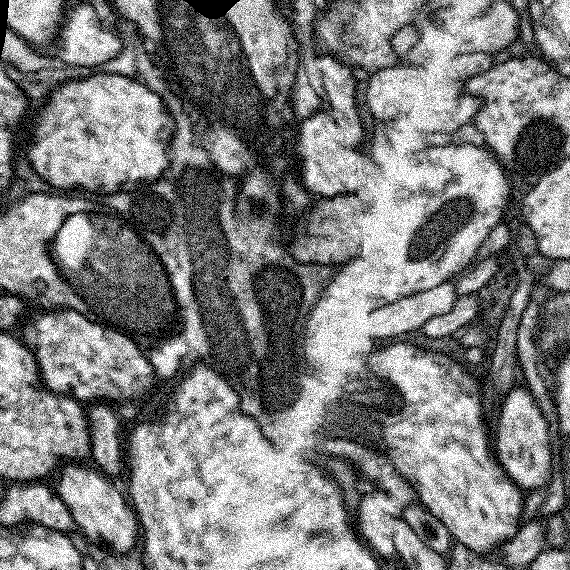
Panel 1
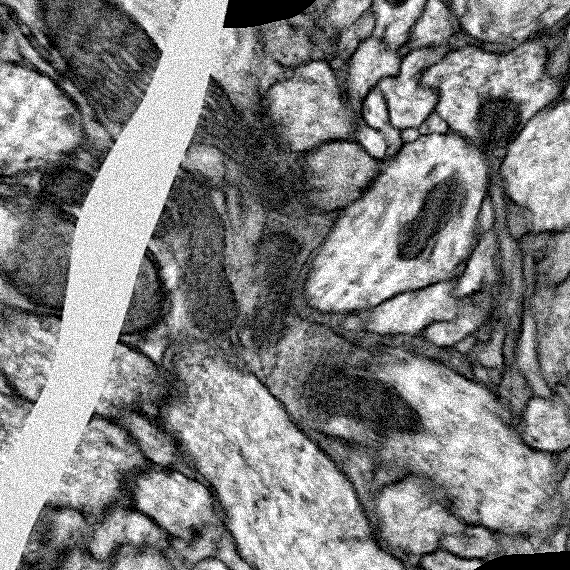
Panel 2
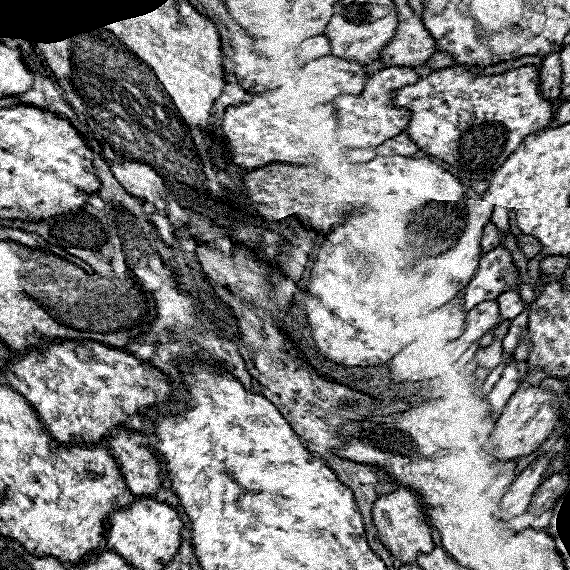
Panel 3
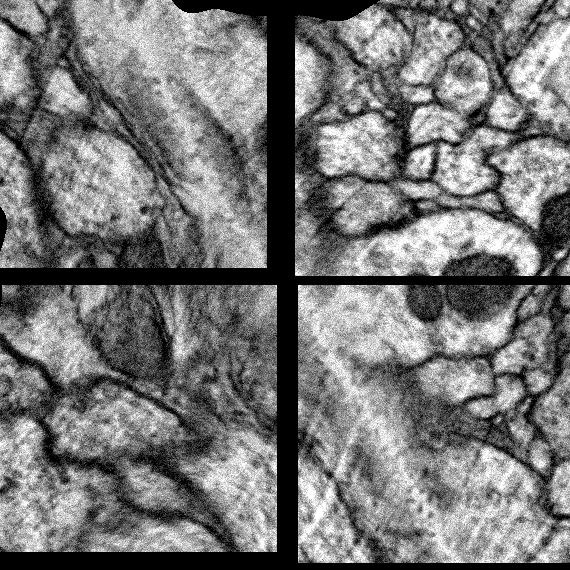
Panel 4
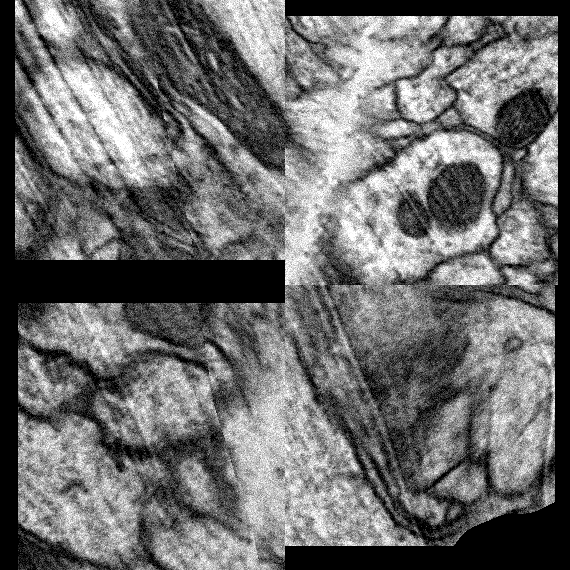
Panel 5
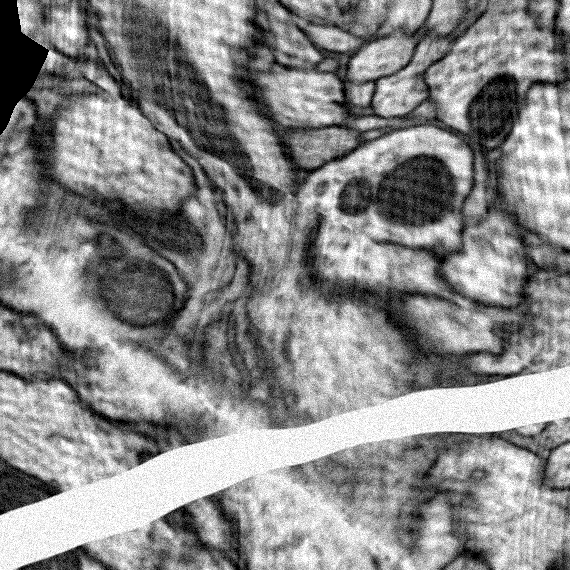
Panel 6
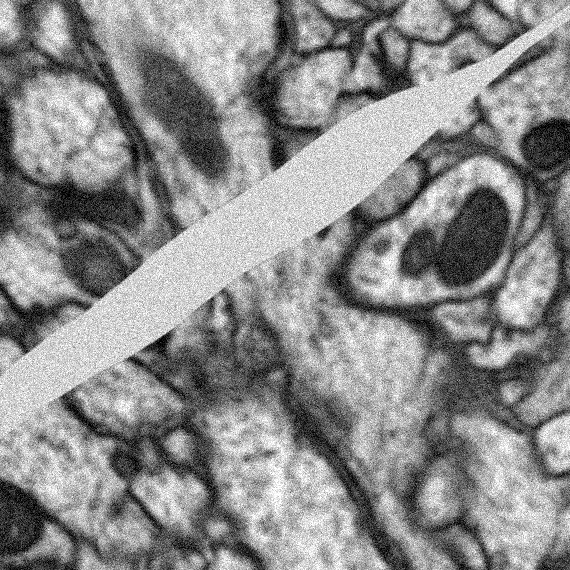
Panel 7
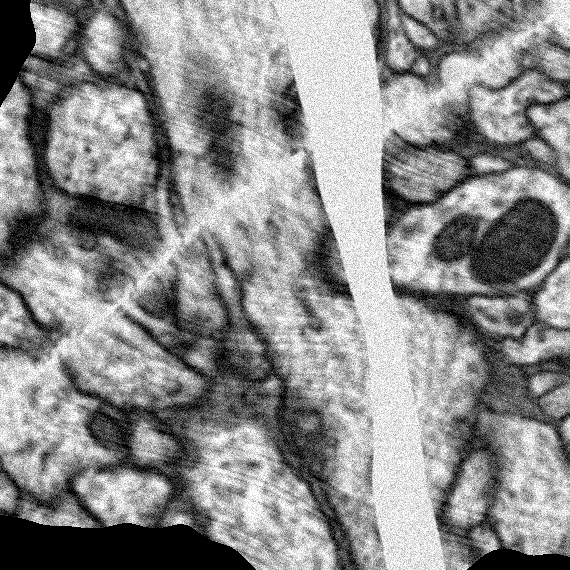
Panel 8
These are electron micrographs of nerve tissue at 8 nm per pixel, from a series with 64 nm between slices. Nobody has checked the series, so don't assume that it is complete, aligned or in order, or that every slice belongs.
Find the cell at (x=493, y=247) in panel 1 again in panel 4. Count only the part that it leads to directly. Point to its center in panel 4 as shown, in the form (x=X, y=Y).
(x=530, y=307)

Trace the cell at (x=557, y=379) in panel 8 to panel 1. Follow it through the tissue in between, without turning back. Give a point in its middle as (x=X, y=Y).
(x=477, y=335)

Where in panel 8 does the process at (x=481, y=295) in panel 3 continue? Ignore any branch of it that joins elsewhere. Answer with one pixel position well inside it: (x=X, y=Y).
(x=565, y=297)

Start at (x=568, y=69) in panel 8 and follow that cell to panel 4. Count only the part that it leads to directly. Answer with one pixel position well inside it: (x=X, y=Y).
(x=507, y=114)

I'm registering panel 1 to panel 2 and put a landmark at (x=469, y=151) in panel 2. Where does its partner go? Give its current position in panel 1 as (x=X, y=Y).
(x=500, y=170)

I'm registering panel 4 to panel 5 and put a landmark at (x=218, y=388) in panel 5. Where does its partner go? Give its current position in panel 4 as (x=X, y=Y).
(x=186, y=448)

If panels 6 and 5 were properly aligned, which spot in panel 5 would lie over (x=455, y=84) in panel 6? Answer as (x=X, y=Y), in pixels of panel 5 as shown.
(x=485, y=90)

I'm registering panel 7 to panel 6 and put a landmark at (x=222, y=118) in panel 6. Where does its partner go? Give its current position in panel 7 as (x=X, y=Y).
(x=216, y=125)

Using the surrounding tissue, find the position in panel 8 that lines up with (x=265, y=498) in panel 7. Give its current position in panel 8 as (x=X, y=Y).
(x=237, y=505)

